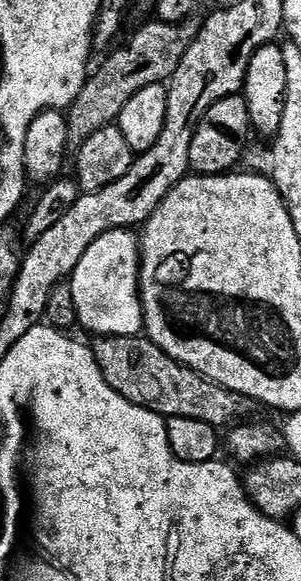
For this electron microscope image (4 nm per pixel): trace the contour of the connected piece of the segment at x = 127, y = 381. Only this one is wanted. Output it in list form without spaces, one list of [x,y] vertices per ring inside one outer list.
[[[146,335],[96,336],[93,348],[101,367],[101,375],[105,375],[109,387],[113,387],[113,391],[117,391],[117,395],[121,395],[129,403],[137,403],[137,407],[145,407],[158,417],[168,419],[181,416],[201,420],[214,427],[231,427],[240,419],[250,418],[254,414],[251,412],[257,409],[257,402],[252,397],[242,397],[240,393],[229,391],[216,381],[210,381],[208,377],[185,367],[180,361],[174,361]]]

